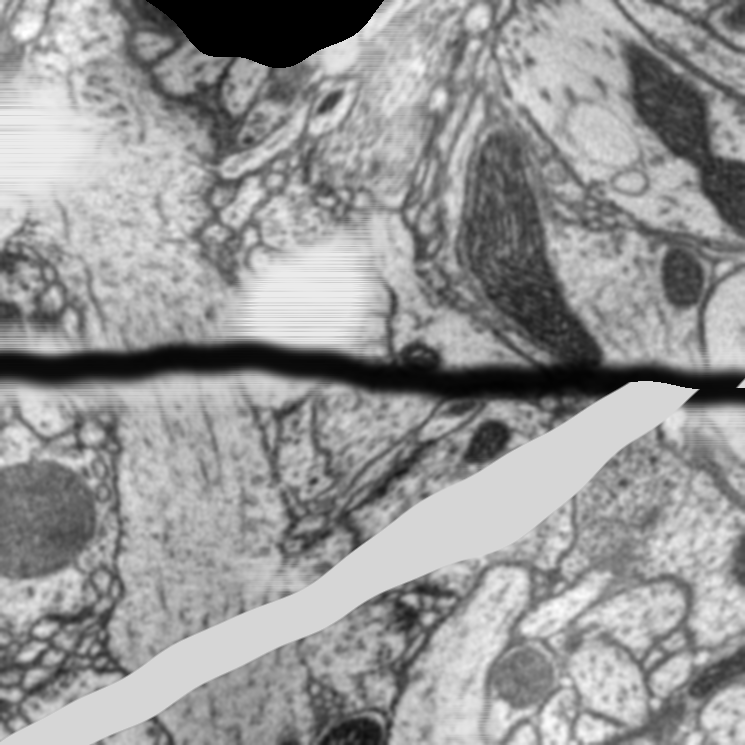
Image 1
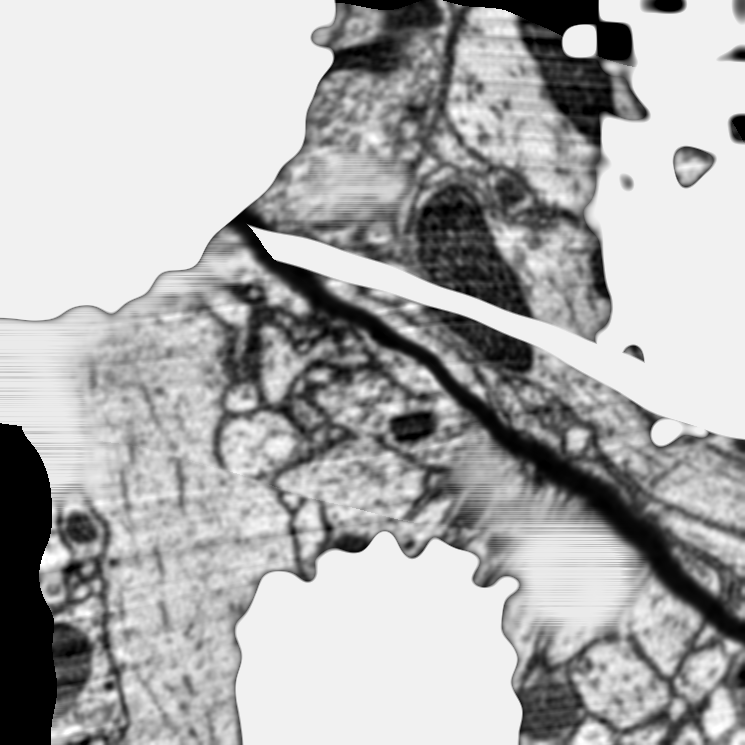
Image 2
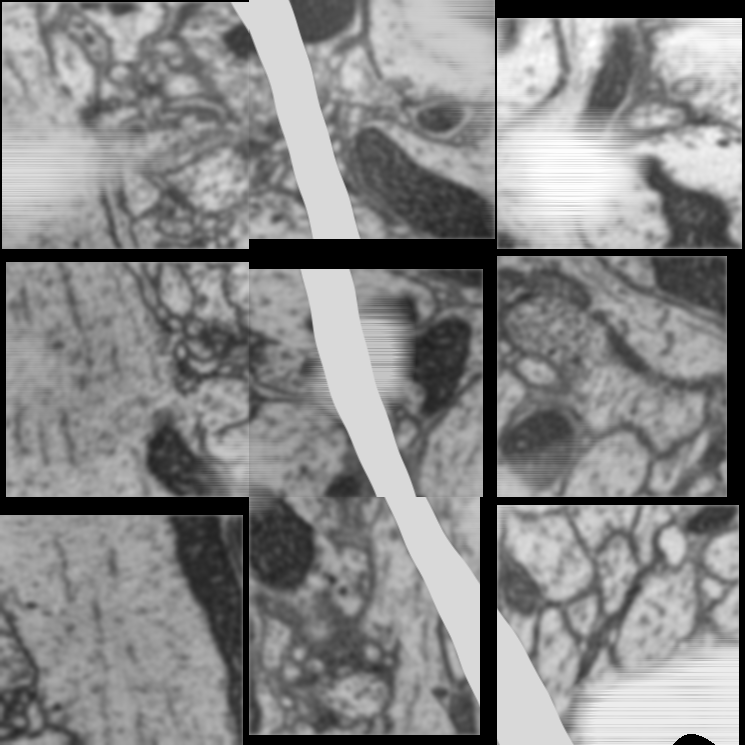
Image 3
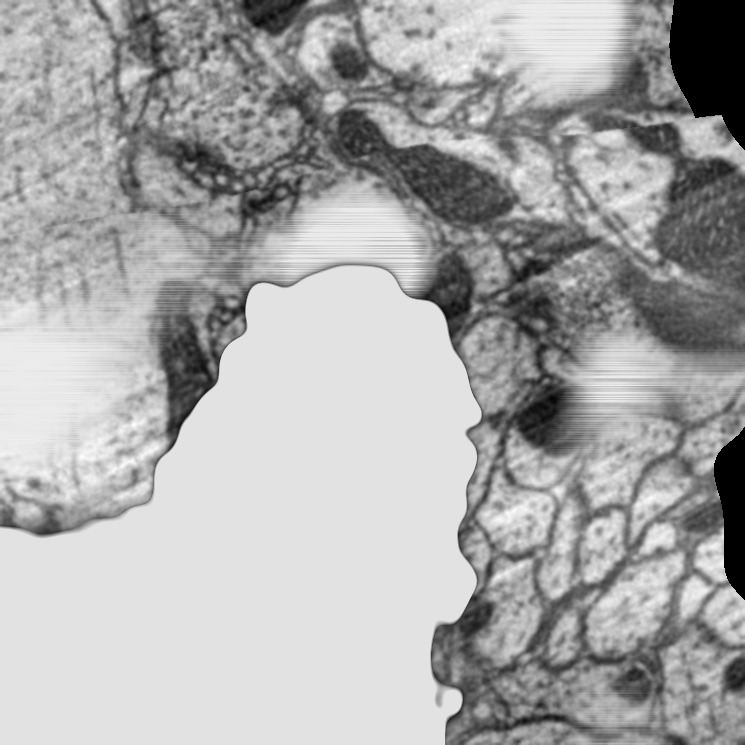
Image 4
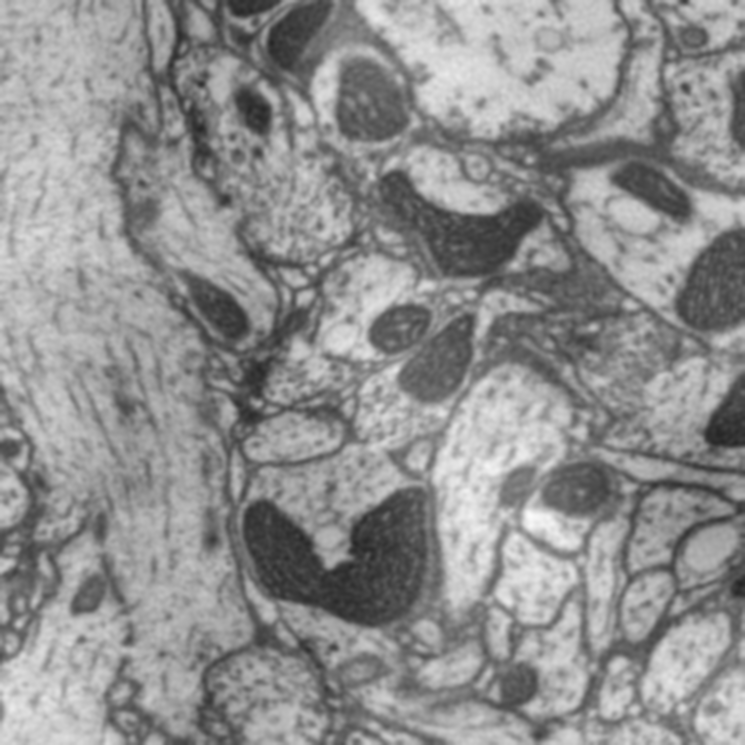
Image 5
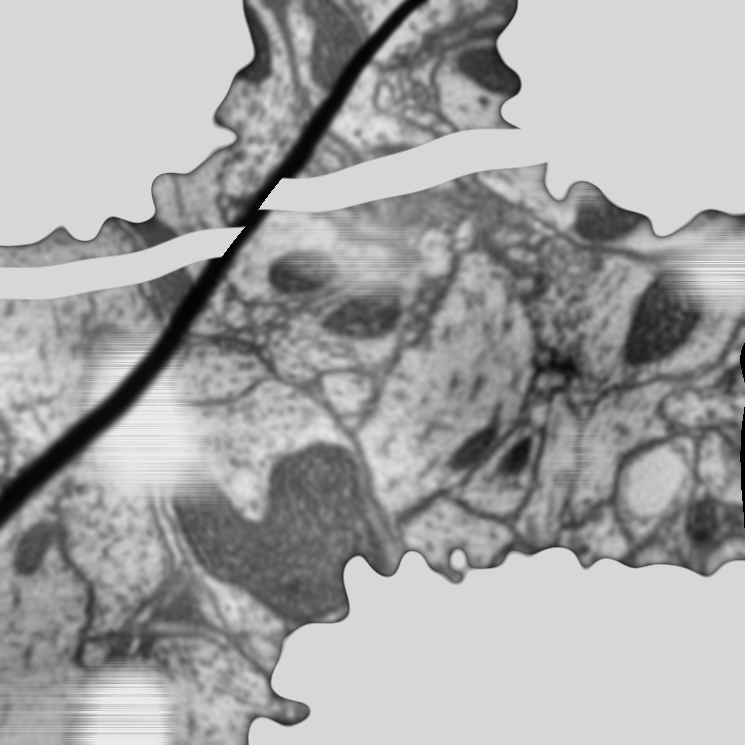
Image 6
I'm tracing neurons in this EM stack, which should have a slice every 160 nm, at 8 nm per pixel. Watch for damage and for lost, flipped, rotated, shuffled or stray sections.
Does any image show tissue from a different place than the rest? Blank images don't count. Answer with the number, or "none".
none

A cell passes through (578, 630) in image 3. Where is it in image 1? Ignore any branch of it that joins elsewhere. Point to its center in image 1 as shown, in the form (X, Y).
(553, 727)

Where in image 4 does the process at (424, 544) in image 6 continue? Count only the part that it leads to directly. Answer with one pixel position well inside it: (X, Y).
(519, 522)

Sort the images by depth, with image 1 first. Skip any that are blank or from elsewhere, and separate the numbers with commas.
1, 2, 3, 4, 5, 6

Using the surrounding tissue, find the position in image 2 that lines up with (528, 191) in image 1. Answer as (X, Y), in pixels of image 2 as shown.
(480, 206)

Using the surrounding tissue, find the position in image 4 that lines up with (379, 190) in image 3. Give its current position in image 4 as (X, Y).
(389, 166)

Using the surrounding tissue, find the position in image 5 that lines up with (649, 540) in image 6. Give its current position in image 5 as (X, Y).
(702, 584)

